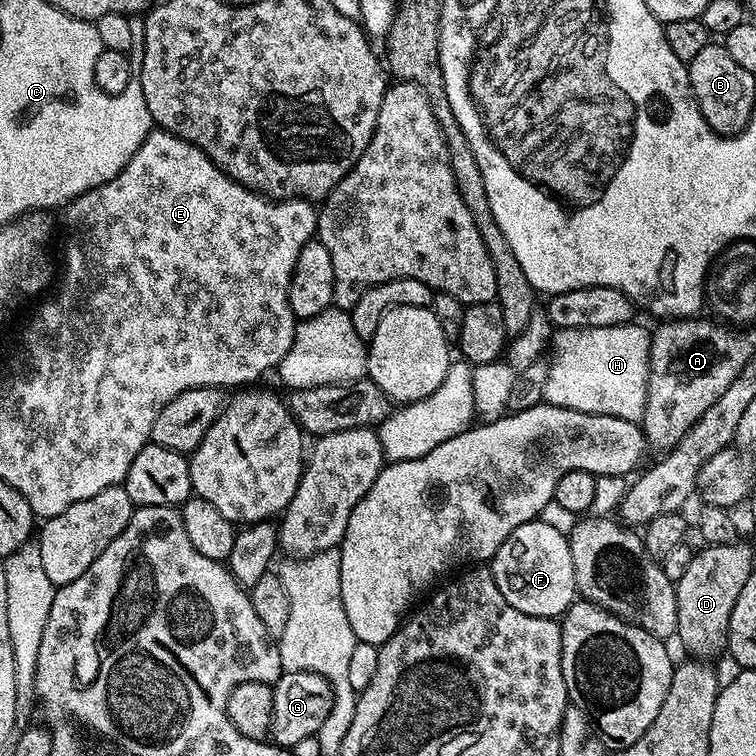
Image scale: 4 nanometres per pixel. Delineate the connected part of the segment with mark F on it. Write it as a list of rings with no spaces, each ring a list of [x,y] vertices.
[[[539,518],[518,526],[518,530],[502,542],[490,561],[490,571],[492,581],[502,590],[502,598],[506,598],[514,610],[522,610],[522,614],[560,618],[578,596],[567,535],[554,530],[554,526],[546,526]]]

